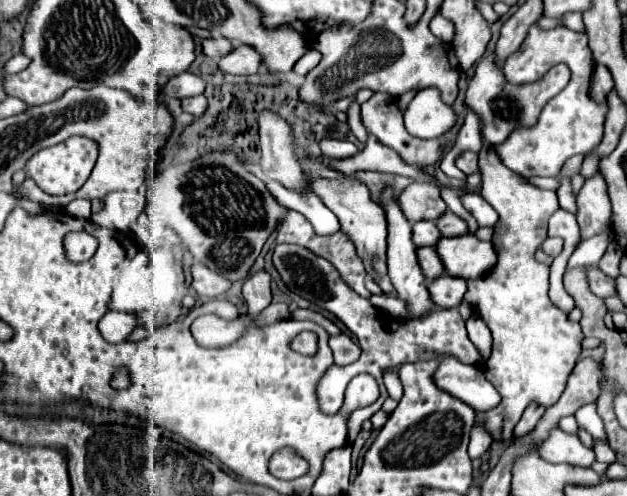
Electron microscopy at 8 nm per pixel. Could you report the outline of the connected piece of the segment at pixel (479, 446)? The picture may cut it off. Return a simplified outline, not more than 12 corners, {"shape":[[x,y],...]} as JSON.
{"shape":[[479,422],[471,430],[469,456],[475,460],[489,450],[493,438]]}

